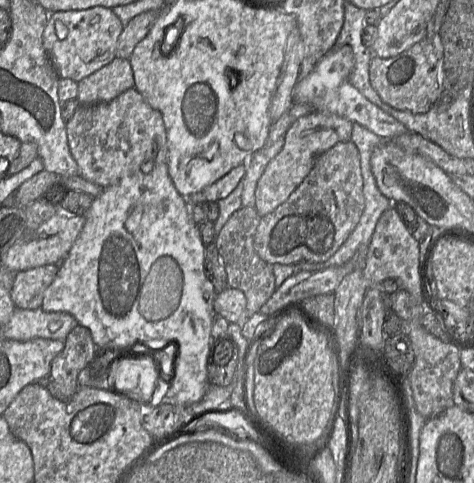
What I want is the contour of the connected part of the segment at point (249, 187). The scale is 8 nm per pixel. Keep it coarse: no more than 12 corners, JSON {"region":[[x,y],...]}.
{"region":[[284,137],[252,155],[243,177],[244,207],[255,206],[257,182]]}

